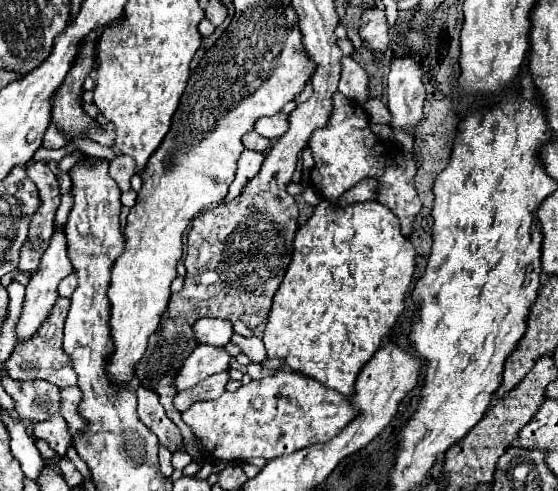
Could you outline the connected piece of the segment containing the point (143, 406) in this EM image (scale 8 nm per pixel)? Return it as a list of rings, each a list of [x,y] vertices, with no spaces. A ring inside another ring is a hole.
[[[138,386],[136,396],[138,396],[138,418],[158,436],[162,444],[176,452],[176,448],[182,444],[182,434],[176,428],[176,424],[166,416],[160,404],[160,394],[146,386]]]

